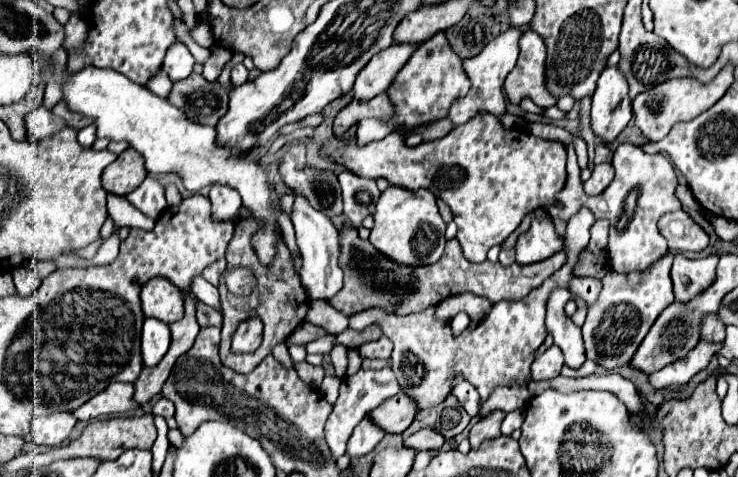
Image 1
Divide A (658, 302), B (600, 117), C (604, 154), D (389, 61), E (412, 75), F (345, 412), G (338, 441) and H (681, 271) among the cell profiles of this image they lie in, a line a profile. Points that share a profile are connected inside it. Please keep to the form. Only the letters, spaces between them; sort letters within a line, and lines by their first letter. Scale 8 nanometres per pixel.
A
B
C
D
E
F G
H

